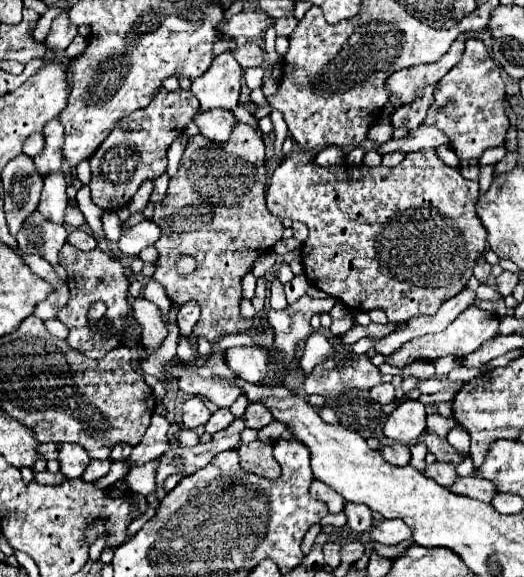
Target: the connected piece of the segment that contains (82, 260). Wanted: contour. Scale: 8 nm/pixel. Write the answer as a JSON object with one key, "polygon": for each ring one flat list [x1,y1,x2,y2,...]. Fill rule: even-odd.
{"polygon":[[64,245,60,251,60,265,68,271,70,277,70,301,66,307,62,307,58,311,58,319,70,329,72,335,72,343,68,343,70,347,78,349,80,353,84,353,90,359,102,359,110,349,118,347,116,339,104,339,104,335,100,335,100,339,96,339,96,331,92,331,92,327,88,325,88,309,90,305,98,299,106,303,106,317,104,323,116,323,116,327,130,327,132,323,132,315,130,315,130,305,128,305,128,285,130,281,124,277,122,273,122,265,118,259,110,259,110,255,102,253,100,249,94,251,80,251,72,245]]}

